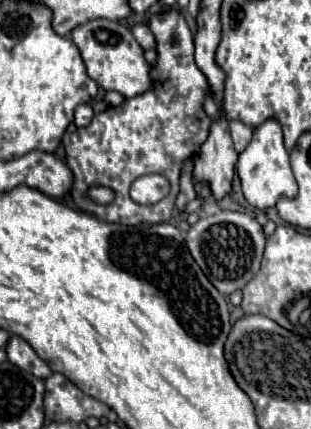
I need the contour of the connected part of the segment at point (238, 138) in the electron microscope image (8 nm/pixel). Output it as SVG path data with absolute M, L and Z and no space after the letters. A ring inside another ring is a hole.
M231 121L229 123L229 133L231 133L231 139L233 139L233 145L235 145L237 153L241 153L249 145L249 141L253 137L253 129L247 127L241 121Z

